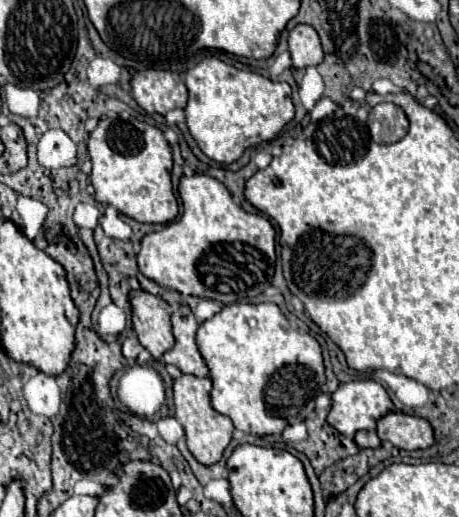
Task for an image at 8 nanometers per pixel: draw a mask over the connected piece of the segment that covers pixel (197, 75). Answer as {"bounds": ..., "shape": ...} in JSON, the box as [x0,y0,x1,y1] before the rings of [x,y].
{"bounds":[186,56,294,162],"shape":[[[215,56],[204,58],[186,72],[188,104],[186,124],[198,148],[216,162],[234,162],[242,152],[260,142],[272,140],[292,118],[294,106],[290,86],[286,82],[272,82],[250,70],[224,64]]]}

